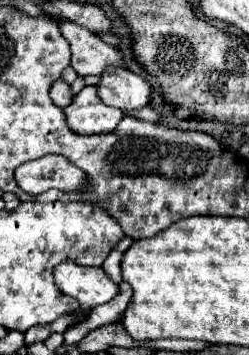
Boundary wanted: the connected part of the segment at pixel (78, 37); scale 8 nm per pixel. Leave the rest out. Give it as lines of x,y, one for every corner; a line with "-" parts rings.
60,21
60,33
70,43
70,65
82,77
100,75
108,65
122,65
122,55
92,31
72,21

